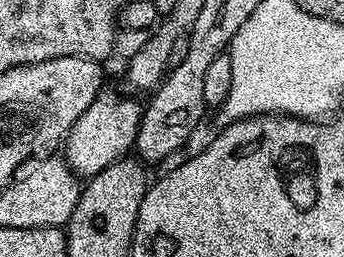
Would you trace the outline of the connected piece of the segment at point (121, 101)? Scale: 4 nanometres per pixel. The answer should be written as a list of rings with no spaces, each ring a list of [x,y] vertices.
[[[107,95],[96,96],[89,110],[85,110],[81,118],[77,118],[67,135],[65,161],[79,178],[96,176],[101,170],[105,170],[105,166],[124,159],[134,149],[144,105],[135,100],[126,100],[123,96]]]

